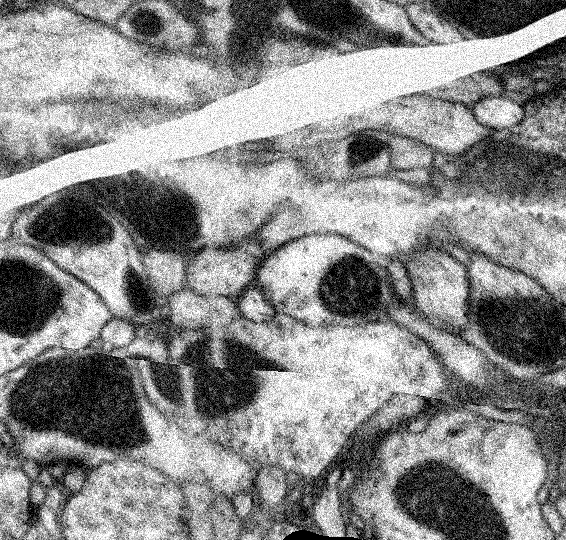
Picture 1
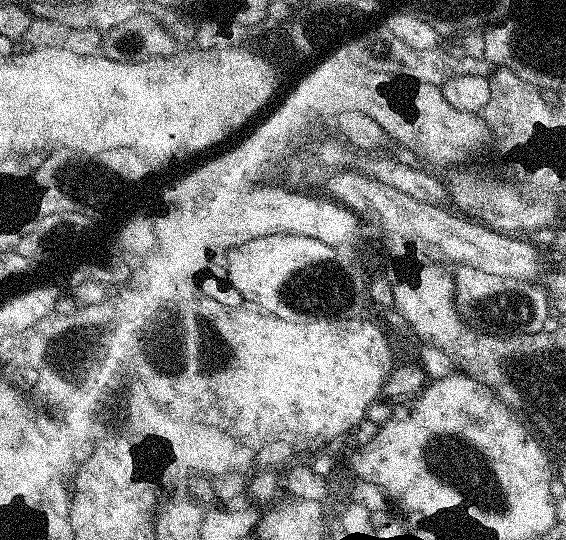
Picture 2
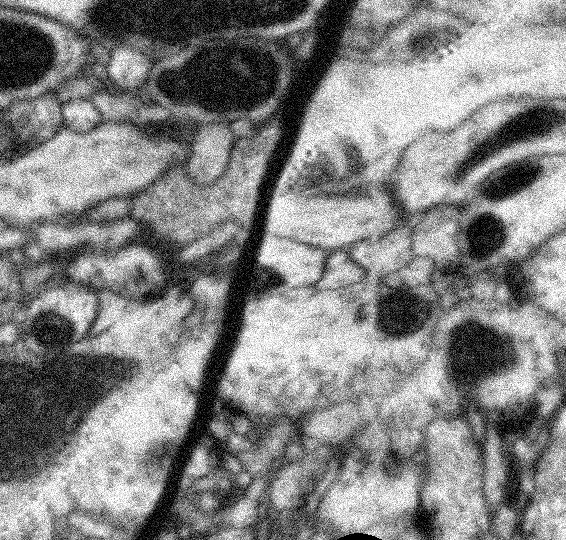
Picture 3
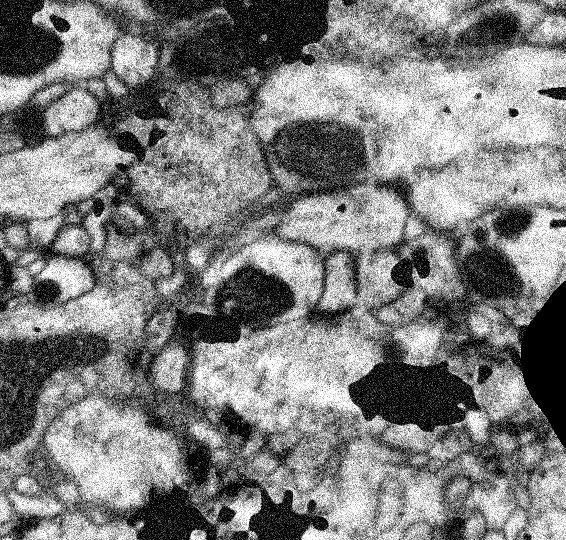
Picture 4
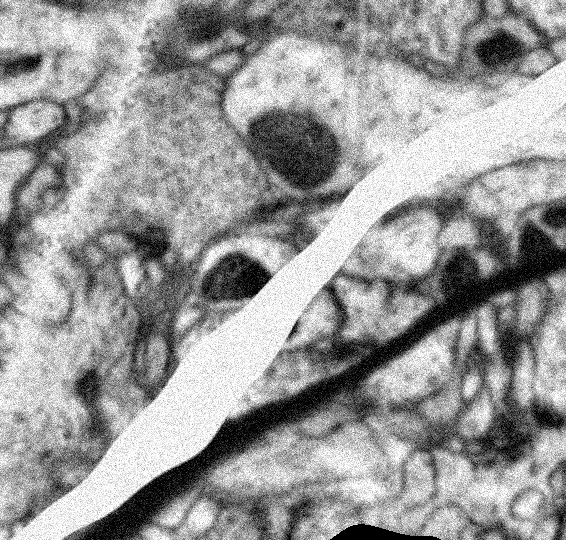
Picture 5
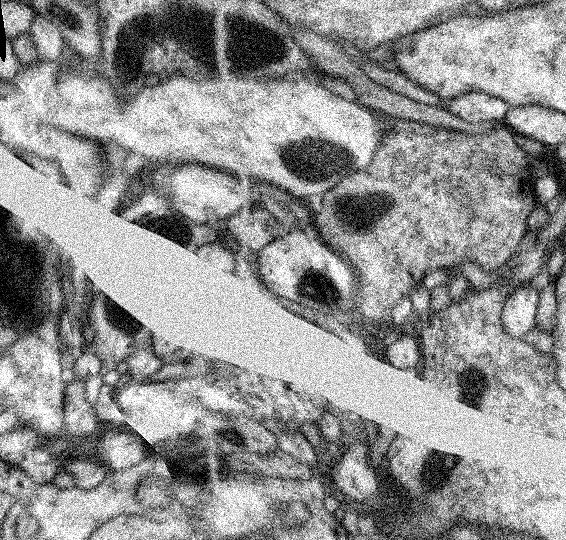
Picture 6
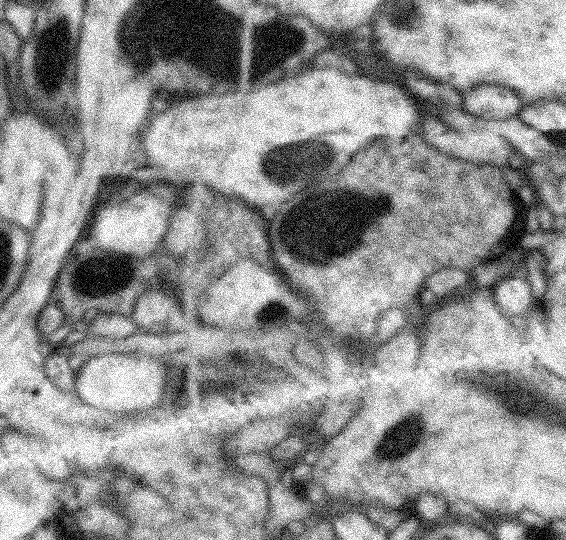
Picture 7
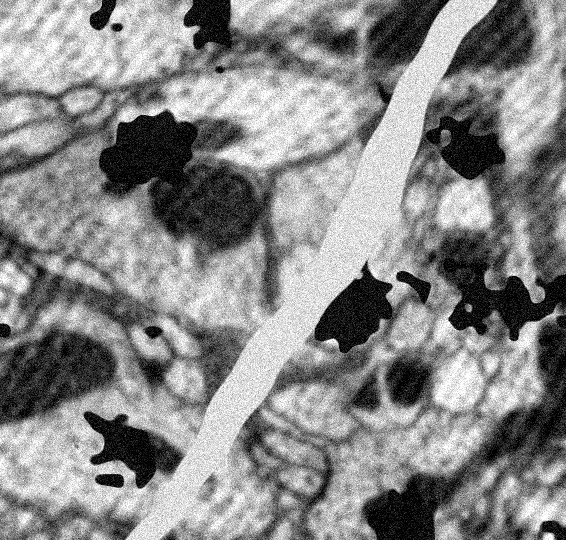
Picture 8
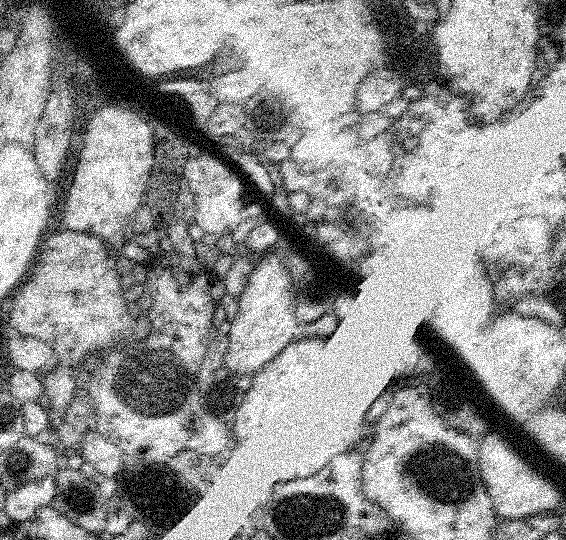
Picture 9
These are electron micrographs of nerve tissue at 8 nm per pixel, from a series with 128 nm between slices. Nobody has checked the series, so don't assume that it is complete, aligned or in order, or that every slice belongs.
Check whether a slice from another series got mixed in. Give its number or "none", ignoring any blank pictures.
9

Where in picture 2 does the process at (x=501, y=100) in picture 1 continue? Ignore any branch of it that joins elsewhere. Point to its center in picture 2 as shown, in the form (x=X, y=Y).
(x=470, y=95)

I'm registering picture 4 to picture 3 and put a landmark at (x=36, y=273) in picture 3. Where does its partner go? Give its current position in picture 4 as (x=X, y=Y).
(x=47, y=249)

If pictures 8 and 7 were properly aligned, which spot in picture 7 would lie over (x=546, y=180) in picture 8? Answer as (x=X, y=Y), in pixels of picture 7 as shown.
(x=35, y=197)

